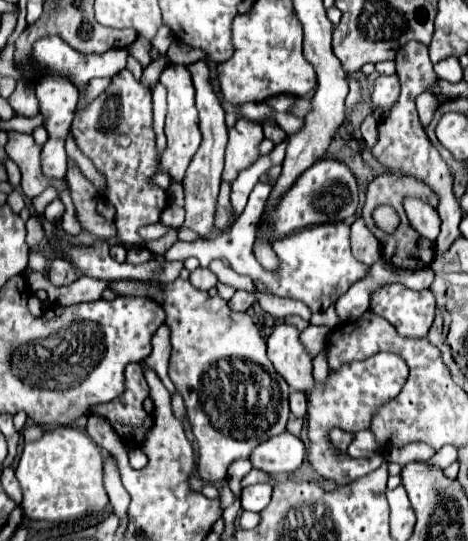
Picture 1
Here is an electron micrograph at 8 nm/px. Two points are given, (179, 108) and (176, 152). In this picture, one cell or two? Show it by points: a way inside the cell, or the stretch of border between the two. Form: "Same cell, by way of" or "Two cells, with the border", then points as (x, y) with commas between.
Same cell, by way of (174, 130)

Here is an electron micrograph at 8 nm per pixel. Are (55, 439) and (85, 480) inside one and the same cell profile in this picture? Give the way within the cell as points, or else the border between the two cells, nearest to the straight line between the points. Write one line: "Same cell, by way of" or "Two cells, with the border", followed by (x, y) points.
Same cell, by way of (73, 457)

